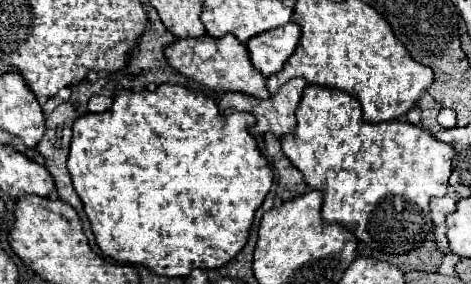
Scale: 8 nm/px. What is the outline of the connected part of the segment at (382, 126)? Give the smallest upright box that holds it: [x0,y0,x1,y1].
[282,84,454,254]

